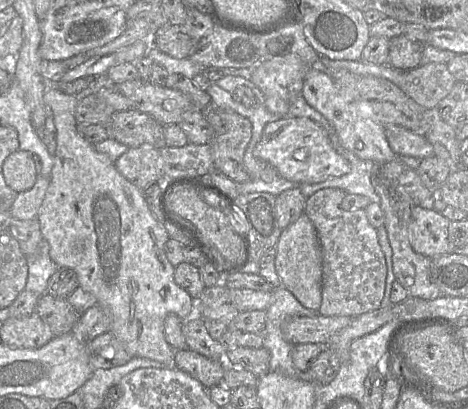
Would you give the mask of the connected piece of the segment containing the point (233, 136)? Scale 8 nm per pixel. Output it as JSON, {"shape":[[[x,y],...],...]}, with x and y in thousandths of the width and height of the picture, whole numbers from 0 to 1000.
{"shape":[[[491,267],[472,269],[472,284],[481,296],[481,325],[462,330],[449,347],[457,411],[504,447],[528,445],[534,433],[519,389],[538,337],[538,303]]]}

